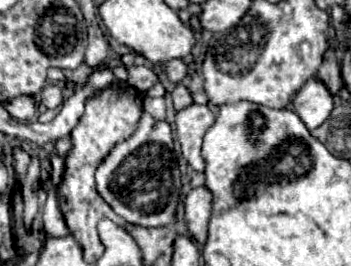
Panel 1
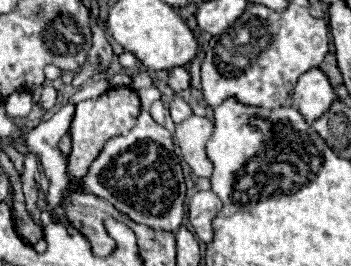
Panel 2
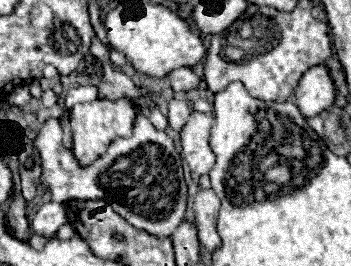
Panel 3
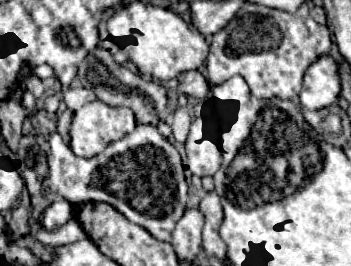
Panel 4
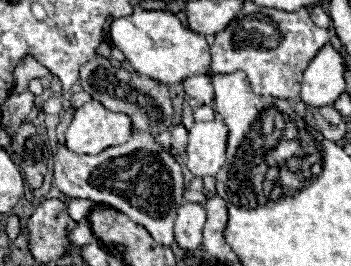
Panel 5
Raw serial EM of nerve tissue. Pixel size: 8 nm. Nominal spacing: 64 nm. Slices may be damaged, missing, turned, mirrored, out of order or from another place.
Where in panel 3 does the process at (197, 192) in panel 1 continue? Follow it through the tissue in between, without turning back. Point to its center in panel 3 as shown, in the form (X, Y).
(207, 205)

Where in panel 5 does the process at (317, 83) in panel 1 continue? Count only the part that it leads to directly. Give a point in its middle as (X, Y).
(324, 80)

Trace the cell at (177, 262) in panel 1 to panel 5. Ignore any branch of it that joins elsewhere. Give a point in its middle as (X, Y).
(190, 225)

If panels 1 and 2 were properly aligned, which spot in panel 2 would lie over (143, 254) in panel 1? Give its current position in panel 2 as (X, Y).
(148, 251)

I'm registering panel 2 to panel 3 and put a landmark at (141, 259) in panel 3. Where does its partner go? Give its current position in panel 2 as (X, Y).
(145, 257)

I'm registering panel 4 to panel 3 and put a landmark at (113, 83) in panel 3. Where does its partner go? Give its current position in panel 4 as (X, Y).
(119, 82)

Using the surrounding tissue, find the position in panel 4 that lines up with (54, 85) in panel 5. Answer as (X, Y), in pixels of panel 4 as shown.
(54, 85)

